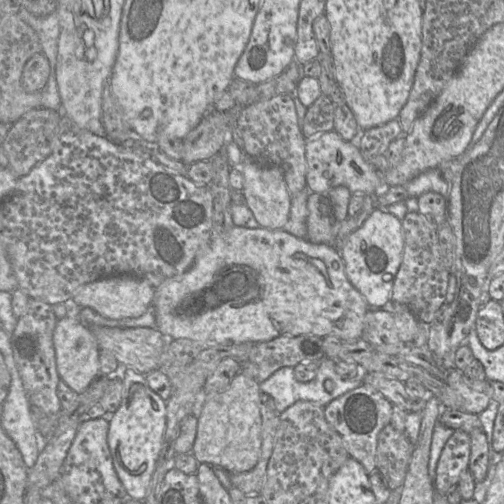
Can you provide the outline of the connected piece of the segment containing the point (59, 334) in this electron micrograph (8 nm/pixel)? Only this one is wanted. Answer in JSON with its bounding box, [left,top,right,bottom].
[53,316,101,393]

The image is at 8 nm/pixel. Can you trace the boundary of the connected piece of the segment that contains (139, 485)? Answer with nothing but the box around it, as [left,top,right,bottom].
[107,368,167,501]

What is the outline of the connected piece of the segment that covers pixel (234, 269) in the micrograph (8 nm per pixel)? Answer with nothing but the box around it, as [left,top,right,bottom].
[153,226,370,344]

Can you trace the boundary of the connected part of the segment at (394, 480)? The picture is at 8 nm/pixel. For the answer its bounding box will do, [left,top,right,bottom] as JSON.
[376,424,414,491]

